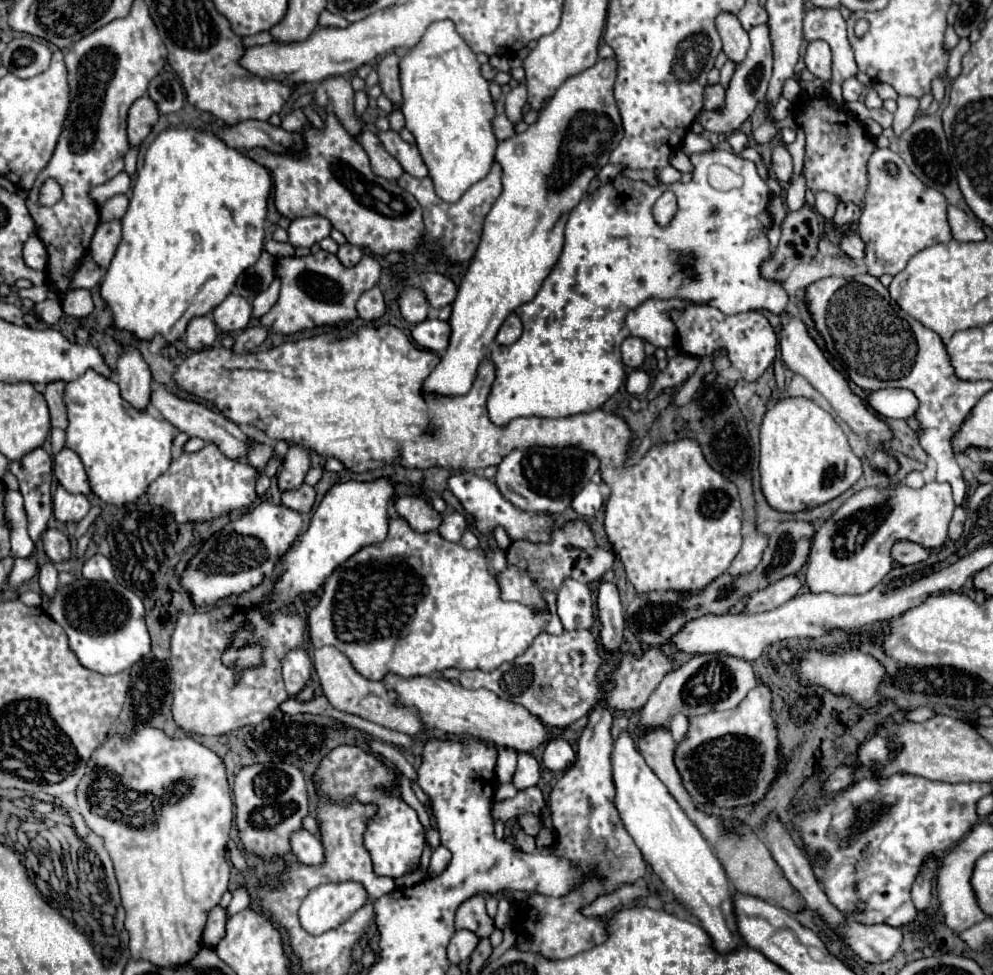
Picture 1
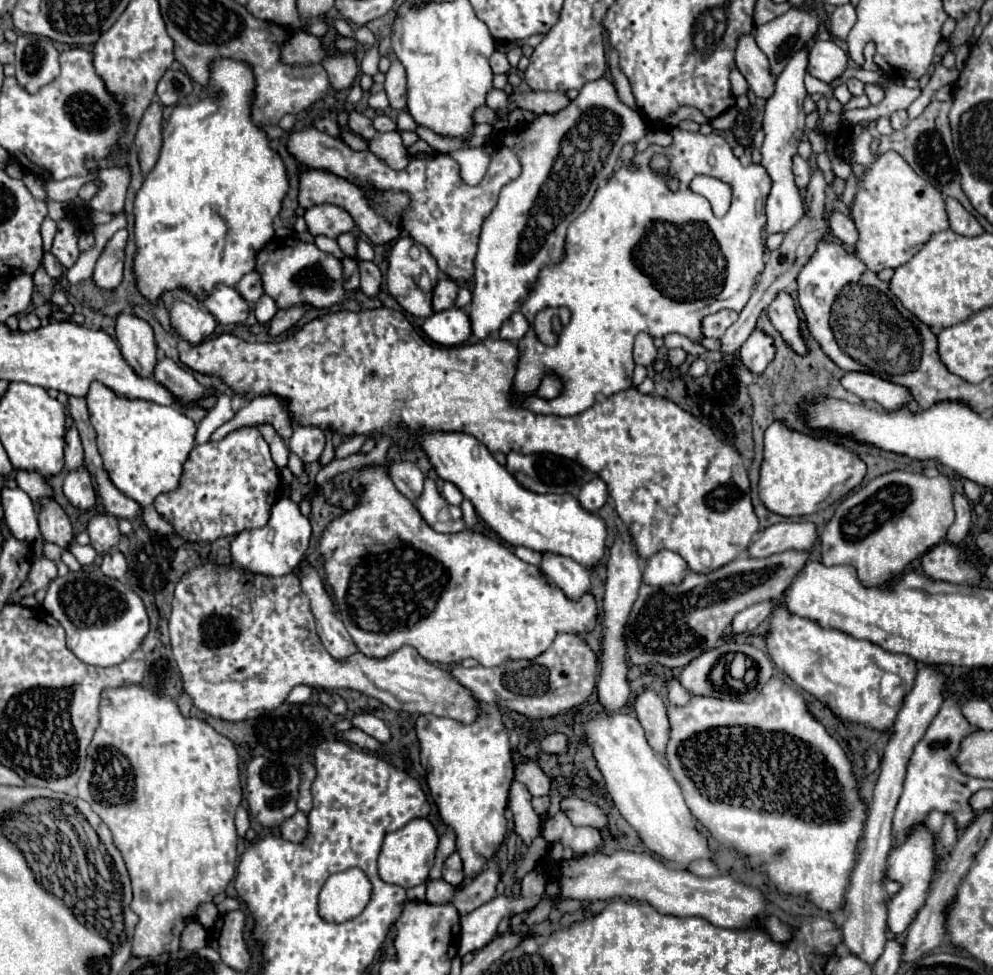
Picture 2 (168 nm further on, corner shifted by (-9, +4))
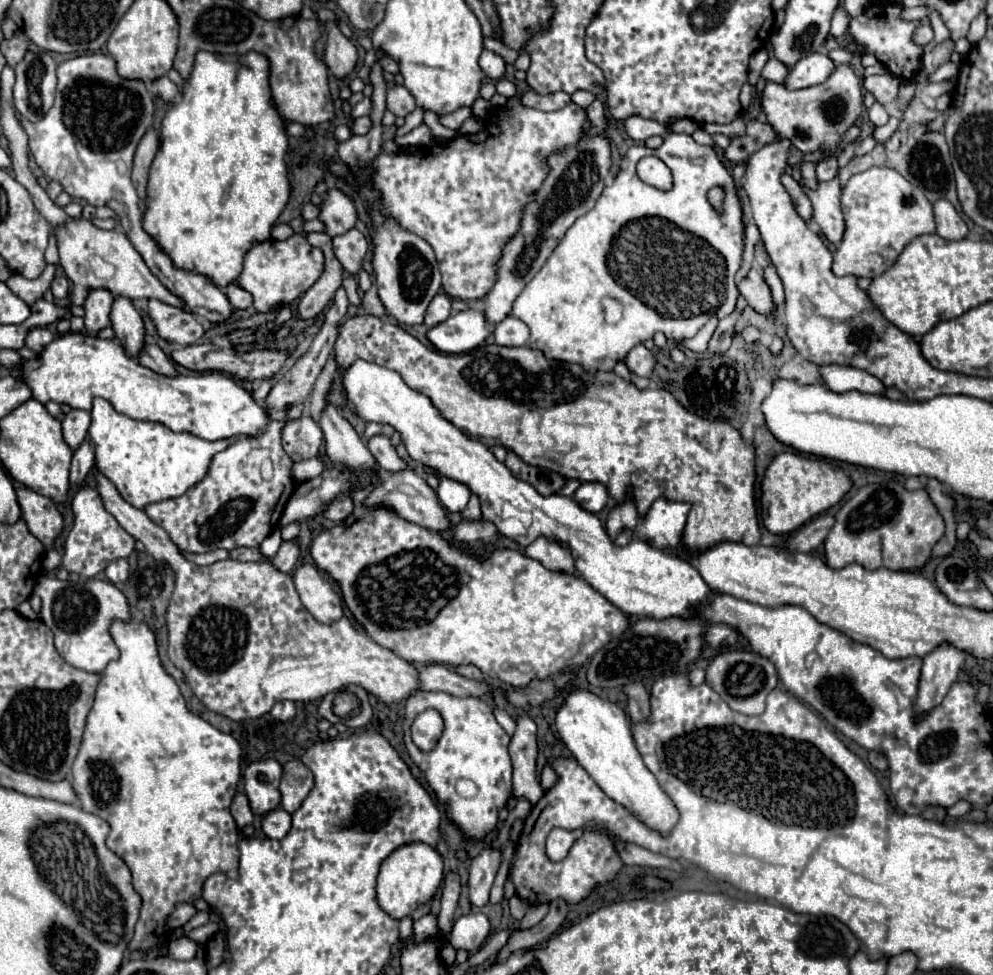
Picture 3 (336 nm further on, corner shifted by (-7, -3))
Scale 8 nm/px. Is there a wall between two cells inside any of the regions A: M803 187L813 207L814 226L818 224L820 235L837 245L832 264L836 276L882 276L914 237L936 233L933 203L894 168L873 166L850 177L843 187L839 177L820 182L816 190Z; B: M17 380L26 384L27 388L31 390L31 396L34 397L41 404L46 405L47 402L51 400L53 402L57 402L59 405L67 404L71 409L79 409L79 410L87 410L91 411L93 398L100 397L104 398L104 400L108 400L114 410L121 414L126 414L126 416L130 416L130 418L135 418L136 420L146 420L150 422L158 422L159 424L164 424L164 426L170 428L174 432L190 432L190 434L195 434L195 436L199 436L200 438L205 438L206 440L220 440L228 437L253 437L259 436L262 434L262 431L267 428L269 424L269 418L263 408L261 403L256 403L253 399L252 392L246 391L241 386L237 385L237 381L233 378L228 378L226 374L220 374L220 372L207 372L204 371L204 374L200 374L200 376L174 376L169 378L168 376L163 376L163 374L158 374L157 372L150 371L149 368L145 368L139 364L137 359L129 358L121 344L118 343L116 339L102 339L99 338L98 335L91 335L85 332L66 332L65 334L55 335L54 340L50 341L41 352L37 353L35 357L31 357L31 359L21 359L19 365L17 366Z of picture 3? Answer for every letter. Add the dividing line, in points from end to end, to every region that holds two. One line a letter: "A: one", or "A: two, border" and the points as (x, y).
A: two, border (842, 187), (840, 192), (840, 208), (845, 228), (839, 245)
B: one

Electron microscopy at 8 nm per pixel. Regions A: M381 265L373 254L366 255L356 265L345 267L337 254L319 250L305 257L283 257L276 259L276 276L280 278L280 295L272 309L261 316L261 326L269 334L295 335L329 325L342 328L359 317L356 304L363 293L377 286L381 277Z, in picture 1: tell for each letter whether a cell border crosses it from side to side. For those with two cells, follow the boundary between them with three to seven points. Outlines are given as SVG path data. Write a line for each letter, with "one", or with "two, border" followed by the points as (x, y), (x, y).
A: one

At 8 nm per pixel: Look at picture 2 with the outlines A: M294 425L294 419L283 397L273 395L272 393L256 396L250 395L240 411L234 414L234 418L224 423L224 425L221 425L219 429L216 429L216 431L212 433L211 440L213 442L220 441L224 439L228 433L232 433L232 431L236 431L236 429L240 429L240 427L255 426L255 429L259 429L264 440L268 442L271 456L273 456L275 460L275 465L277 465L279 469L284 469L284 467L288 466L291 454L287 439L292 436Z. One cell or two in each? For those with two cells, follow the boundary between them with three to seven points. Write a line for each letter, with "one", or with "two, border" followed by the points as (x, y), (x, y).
A: two, border (255, 426), (260, 423), (269, 423), (286, 440)

